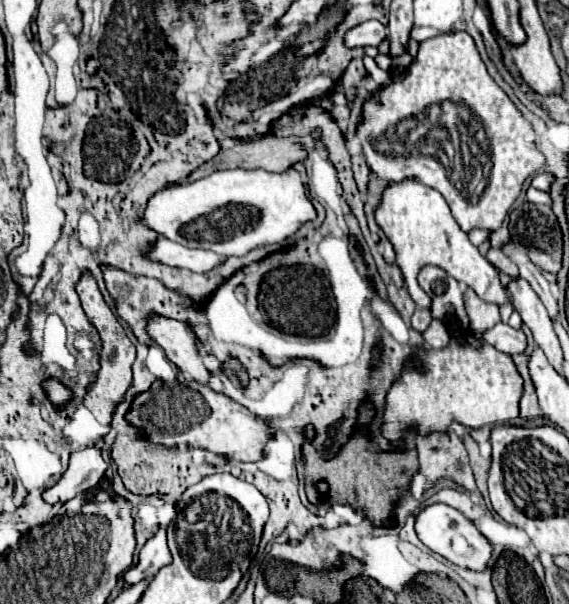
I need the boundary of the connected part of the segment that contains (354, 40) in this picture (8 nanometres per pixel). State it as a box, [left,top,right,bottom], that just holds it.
[345,20,387,48]

